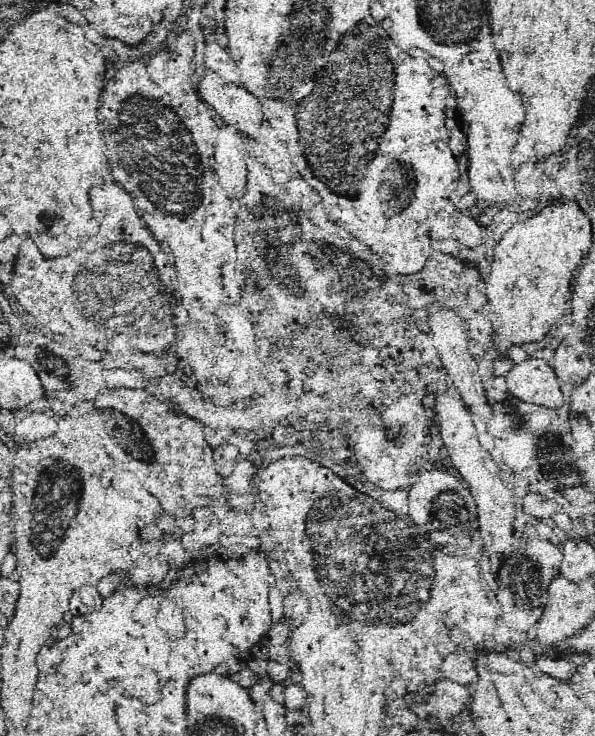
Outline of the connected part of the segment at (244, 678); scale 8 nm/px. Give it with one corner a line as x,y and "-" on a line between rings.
242,668
240,672
232,672
230,678
232,678
234,682
238,682
238,684
240,684
242,688
246,688
246,690
250,690
250,688
258,682
258,678
254,676
254,672
252,672
250,668

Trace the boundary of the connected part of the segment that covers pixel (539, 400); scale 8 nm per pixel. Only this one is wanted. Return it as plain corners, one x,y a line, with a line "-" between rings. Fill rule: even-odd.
542,358
516,362
506,376
506,388
512,396
544,408
556,408
562,402
554,368

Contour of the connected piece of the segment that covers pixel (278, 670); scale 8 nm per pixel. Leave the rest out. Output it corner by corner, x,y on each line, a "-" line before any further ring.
270,662
270,666
268,666
268,678
270,678
274,684
278,684
278,682
286,682
286,676
288,676
288,666

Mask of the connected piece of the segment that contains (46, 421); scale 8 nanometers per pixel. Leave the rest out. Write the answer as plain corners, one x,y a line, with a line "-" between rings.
32,412
22,422
16,422
14,440
22,444
22,442
32,442
32,440
54,436
54,432
56,432
56,420
52,416
44,412

